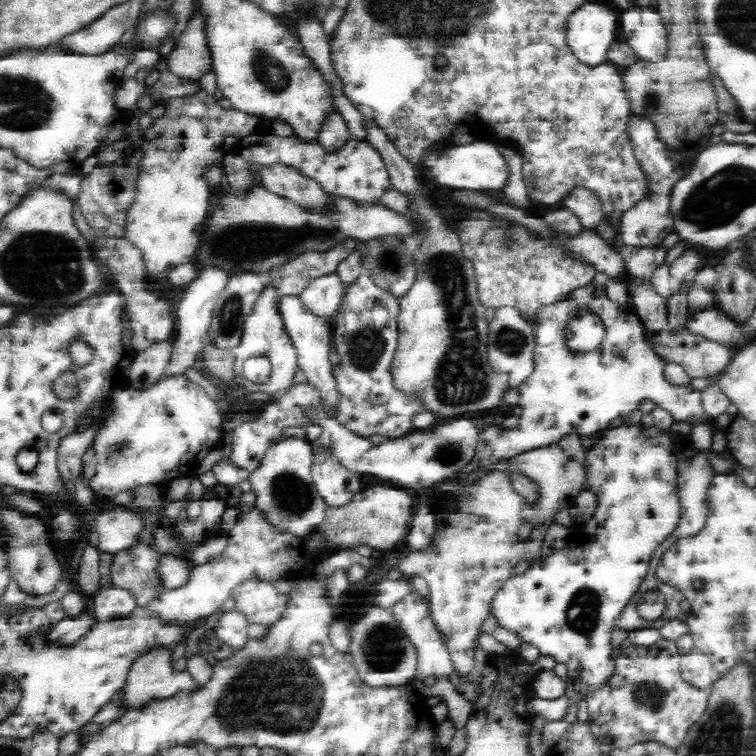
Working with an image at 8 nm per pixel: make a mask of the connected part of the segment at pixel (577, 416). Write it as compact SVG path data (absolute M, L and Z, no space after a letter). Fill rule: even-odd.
M589 284L576 290L570 295L569 300L556 302L542 308L531 321L531 325L535 335L534 368L530 376L516 388L518 402L515 406L522 409L517 425L510 430L501 427L482 430L479 434L480 438L473 461L467 464L452 480L462 479L471 471L482 468L482 466L490 466L490 464L503 459L513 459L514 456L518 456L522 452L558 444L560 439L567 434L590 436L598 430L604 430L618 422L625 422L628 420L630 412L639 409L639 404L645 400L654 401L657 407L666 410L676 422L686 422L692 428L708 425L712 432L718 430L718 427L714 425L715 420L708 417L708 414L703 410L700 391L694 390L691 386L674 386L666 380L664 371L667 362L660 358L658 351L650 344L649 334L642 321L633 311L621 312L619 307L608 299L604 286ZM576 303L589 305L593 313L598 315L605 325L606 335L602 344L593 352L583 353L584 356L580 353L573 353L565 345L564 329L568 324L568 315L571 314Z

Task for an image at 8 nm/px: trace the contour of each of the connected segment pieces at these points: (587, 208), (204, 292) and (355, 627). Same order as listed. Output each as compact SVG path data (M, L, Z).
M584 188L574 189L561 203L576 216L584 229L595 229L602 220L600 199Z
M190 263L178 265L172 272L168 273L164 278L170 278L172 284L190 284L188 292L184 294L184 298L178 304L178 312L176 312L176 322L173 329L173 352L168 364L166 364L160 379L168 377L182 376L186 370L190 370L196 362L197 356L204 354L204 350L211 345L211 337L209 334L211 319L213 318L213 309L218 298L224 291L230 276L222 270L216 268L208 268L204 270L198 278L196 278L196 270Z
M372 605L348 628L350 644L347 650L364 684L379 690L382 686L404 686L413 681L416 672L416 649L400 628L393 612Z

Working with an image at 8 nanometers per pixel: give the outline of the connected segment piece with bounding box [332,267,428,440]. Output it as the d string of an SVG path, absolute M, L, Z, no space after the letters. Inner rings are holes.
M363 267L356 281L345 288L338 313L332 317L333 344L340 357L339 365L335 366L334 376L338 381L339 391L342 393L342 408L340 408L337 422L358 436L367 437L372 434L380 434L388 440L405 437L417 430L414 427L414 418L428 410L421 390L404 392L398 390L394 382L391 368L398 350L398 316L399 299L397 296L378 287L378 284L374 283L370 277L370 270Z

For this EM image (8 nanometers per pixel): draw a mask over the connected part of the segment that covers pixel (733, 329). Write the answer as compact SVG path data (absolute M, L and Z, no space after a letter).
M720 309L695 314L691 316L687 324L691 334L701 335L707 340L724 344L732 344L740 326Z

